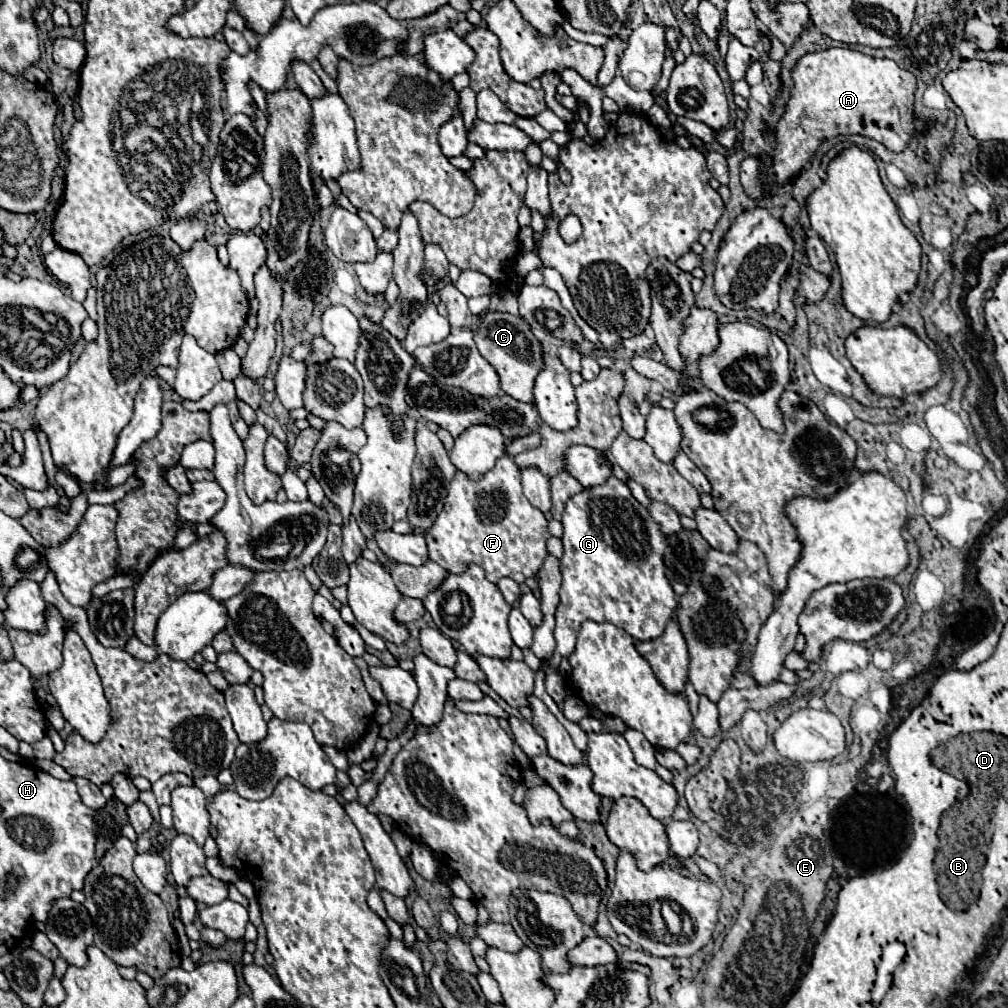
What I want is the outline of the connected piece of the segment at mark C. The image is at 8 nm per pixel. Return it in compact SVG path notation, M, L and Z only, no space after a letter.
M485 313L479 331L475 333L475 343L479 353L495 367L501 379L501 389L523 403L533 403L533 381L539 375L543 361L543 349L539 339L531 333L529 325L521 317L513 317L509 313Z

